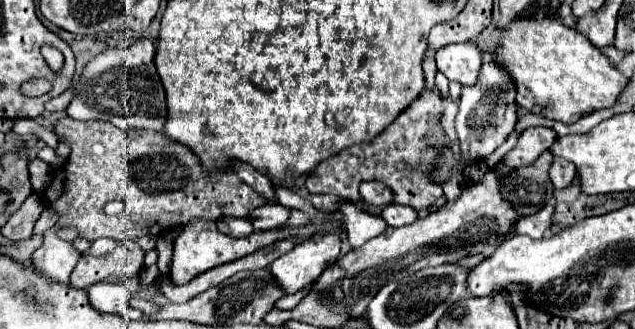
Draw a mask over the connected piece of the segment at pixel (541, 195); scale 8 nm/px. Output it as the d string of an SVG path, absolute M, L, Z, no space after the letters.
M545 151L537 157L535 169L517 169L511 175L501 175L503 199L513 205L517 215L533 215L553 197L553 185L547 175L551 161L553 155Z

